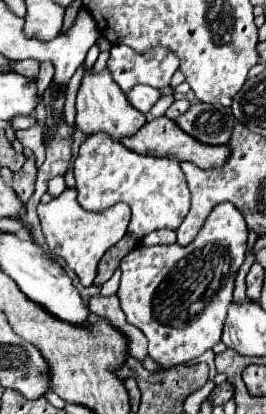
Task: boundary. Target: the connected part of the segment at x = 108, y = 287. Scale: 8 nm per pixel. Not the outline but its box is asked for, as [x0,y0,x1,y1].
[100,268,121,296]

